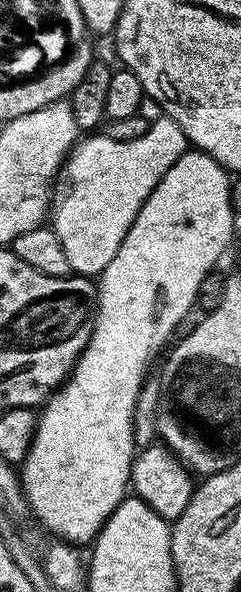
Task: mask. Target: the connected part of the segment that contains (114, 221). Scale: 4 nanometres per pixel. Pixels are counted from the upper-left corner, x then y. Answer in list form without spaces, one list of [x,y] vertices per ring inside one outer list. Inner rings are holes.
[[[165,116],[151,122],[138,139],[119,141],[103,135],[85,137],[88,138],[85,141],[83,138],[71,150],[66,165],[68,194],[61,199],[56,218],[50,225],[62,243],[62,251],[66,251],[66,259],[70,259],[72,273],[99,275],[110,259],[114,259],[122,239],[126,239],[138,211],[162,175],[174,167],[181,155],[189,152],[190,146],[182,127]]]

